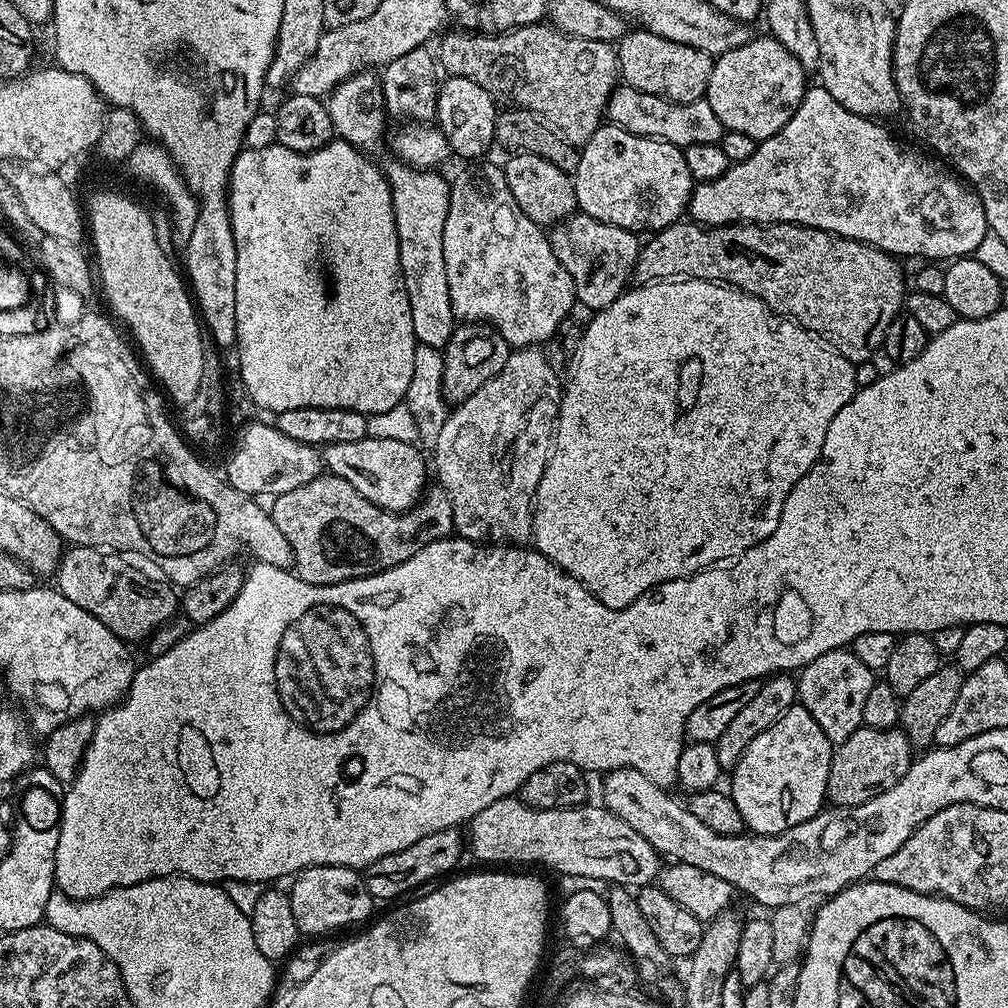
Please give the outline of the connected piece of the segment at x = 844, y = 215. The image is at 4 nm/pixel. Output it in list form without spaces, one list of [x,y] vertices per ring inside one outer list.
[[[823,86],[815,87],[809,87],[805,91],[802,102],[798,106],[798,110],[794,110],[790,122],[786,122],[786,126],[782,126],[782,130],[778,130],[778,134],[759,141],[754,150],[754,154],[750,154],[750,158],[746,158],[740,164],[732,164],[722,178],[718,178],[714,182],[696,184],[693,187],[692,199],[690,201],[691,219],[695,223],[707,225],[710,228],[722,227],[729,224],[801,224],[804,227],[814,227],[823,232],[831,232],[833,236],[845,236],[851,240],[860,240],[864,244],[872,244],[874,247],[880,248],[883,252],[892,253],[897,258],[905,258],[904,256],[925,256],[923,259],[928,262],[951,262],[957,258],[971,257],[975,249],[979,246],[979,243],[982,242],[982,238],[985,238],[990,230],[984,203],[981,202],[976,189],[965,183],[955,171],[949,170],[943,163],[933,159],[931,155],[928,155],[929,157],[923,156],[922,153],[915,152],[912,148],[903,148],[880,125],[883,123],[846,110],[846,106],[839,104]]]

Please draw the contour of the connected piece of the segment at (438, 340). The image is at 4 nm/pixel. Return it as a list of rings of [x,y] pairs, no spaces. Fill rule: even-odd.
[[[399,158],[393,161],[383,173],[392,191],[400,269],[410,298],[414,334],[419,343],[442,350],[453,339],[452,331],[458,327],[450,302],[450,286],[446,286],[446,262],[442,254],[442,230],[446,226],[452,190],[449,181],[443,180],[436,170],[415,168]]]

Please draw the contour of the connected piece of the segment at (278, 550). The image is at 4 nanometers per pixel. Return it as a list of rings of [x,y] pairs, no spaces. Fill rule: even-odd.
[[[238,490],[233,492],[220,492],[220,500],[216,500],[214,510],[220,516],[220,530],[222,536],[216,538],[216,542],[220,546],[210,546],[208,554],[200,552],[200,562],[194,560],[194,556],[190,558],[176,558],[176,560],[166,560],[160,571],[166,580],[171,580],[173,585],[187,586],[198,582],[202,577],[208,576],[224,562],[221,556],[216,554],[228,554],[228,550],[232,550],[232,546],[228,548],[228,542],[232,544],[232,540],[246,540],[246,545],[250,544],[256,553],[251,559],[253,561],[269,564],[270,566],[278,566],[279,568],[288,568],[292,564],[292,551],[290,550],[290,542],[286,542],[282,530],[278,530],[278,526],[274,526],[272,517],[267,507],[259,508],[257,501],[250,496],[244,496]],[[220,550],[220,552],[218,552]],[[198,566],[198,568],[196,568]]]

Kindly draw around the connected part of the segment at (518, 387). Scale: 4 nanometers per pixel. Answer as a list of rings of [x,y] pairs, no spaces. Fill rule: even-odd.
[[[540,346],[509,351],[506,366],[470,398],[449,411],[438,434],[434,476],[446,490],[454,510],[453,529],[465,540],[491,542],[497,546],[524,546],[532,540],[532,510],[538,482],[552,453],[556,414],[560,410],[562,380],[544,356]]]

